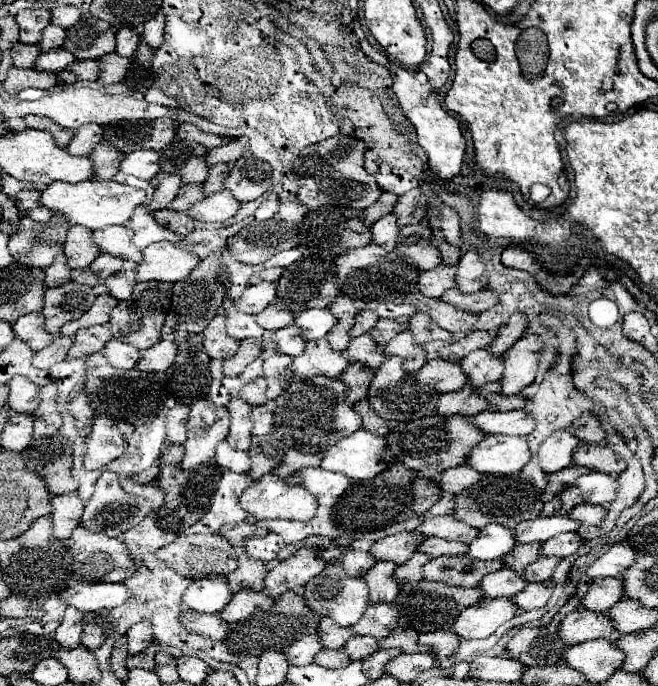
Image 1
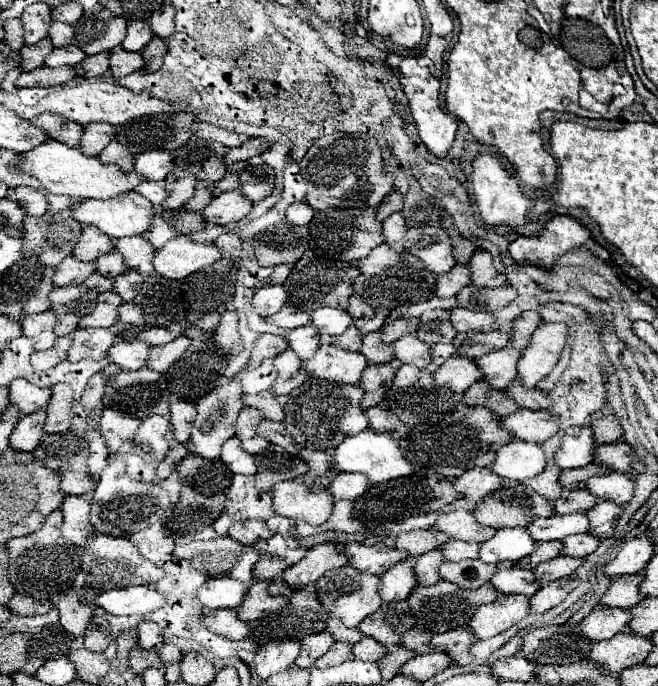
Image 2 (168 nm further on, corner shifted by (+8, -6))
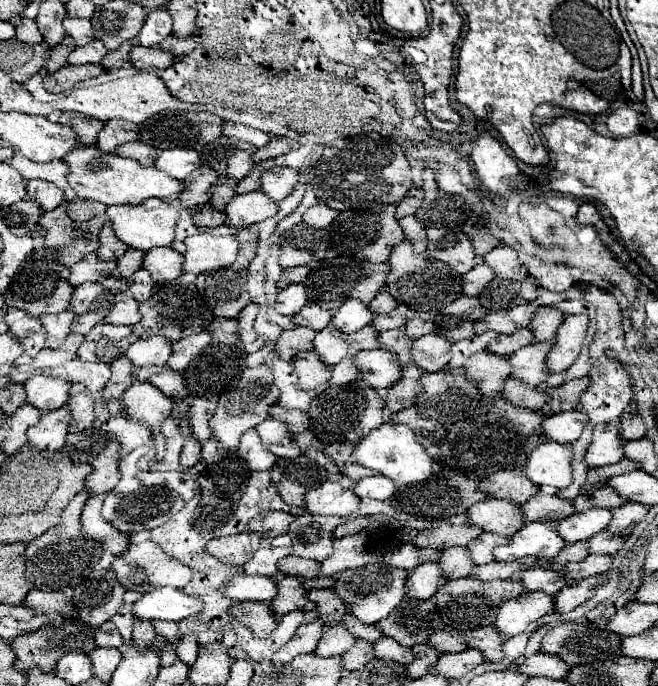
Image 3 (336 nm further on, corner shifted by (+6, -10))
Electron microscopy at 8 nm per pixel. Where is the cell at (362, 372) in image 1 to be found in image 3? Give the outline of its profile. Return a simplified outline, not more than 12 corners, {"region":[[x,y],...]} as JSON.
{"region":[[402,368],[396,386],[388,388],[386,408],[400,412],[414,404],[422,370]]}

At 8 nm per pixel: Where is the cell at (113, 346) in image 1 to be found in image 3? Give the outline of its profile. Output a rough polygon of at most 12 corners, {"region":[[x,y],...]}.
{"region":[[162,336],[138,338],[126,358],[134,366],[168,362],[172,344]]}

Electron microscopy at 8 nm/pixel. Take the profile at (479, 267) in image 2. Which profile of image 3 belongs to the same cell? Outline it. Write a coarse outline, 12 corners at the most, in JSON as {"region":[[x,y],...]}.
{"region":[[510,246],[484,256],[496,278],[522,280],[526,268]]}

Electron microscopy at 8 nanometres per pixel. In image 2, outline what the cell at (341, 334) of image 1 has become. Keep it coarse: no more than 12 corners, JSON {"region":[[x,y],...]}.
{"region":[[356,326],[336,338],[336,344],[344,350],[362,348],[362,334]]}

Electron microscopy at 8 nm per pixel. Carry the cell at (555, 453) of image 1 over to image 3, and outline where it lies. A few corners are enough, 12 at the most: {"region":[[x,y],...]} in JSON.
{"region":[[618,422],[598,424],[584,462],[590,468],[624,458]]}

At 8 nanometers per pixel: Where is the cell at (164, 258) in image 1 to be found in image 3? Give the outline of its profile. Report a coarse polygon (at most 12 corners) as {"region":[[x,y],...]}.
{"region":[[208,232],[182,240],[182,274],[226,268],[236,236]]}

